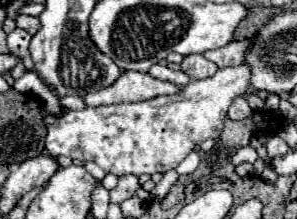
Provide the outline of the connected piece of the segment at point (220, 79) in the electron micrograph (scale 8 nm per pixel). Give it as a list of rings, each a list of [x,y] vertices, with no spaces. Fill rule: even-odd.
[[[249,64],[219,68],[215,76],[189,82],[175,96],[157,96],[145,102],[111,104],[85,108],[79,112],[67,110],[49,126],[45,150],[49,154],[63,154],[71,160],[91,160],[105,172],[125,174],[155,174],[177,168],[179,162],[207,138],[219,138],[223,118],[231,102],[249,90]]]

